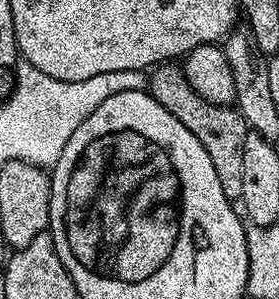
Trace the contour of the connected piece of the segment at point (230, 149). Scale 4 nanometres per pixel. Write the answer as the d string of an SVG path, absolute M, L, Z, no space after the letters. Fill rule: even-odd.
M176 64L157 65L151 71L148 90L154 100L158 100L158 104L162 104L166 112L170 112L170 116L174 116L174 120L179 120L184 127L190 128L190 132L194 132L194 136L198 136L202 148L210 152L210 164L214 164L214 172L218 184L222 186L222 192L230 199L239 199L242 192L242 148L250 133L248 123L240 115L240 111L232 106L210 104L210 100L198 96L198 92L190 88L183 69Z

